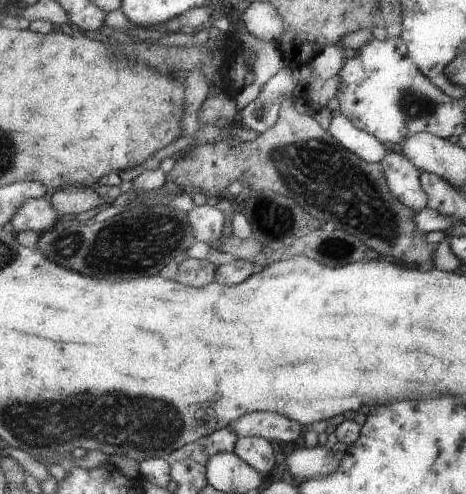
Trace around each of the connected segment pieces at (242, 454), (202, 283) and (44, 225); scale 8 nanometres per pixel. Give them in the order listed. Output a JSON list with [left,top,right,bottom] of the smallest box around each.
[[234,437,275,475],[172,255,218,287],[11,196,60,234]]

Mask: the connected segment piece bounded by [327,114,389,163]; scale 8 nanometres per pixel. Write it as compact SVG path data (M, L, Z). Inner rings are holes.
M334 114L328 131L345 149L369 163L381 163L389 148L375 136L360 130L349 118Z

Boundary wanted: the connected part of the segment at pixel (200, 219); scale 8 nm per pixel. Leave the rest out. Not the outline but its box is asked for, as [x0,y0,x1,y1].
[189,204,225,245]

